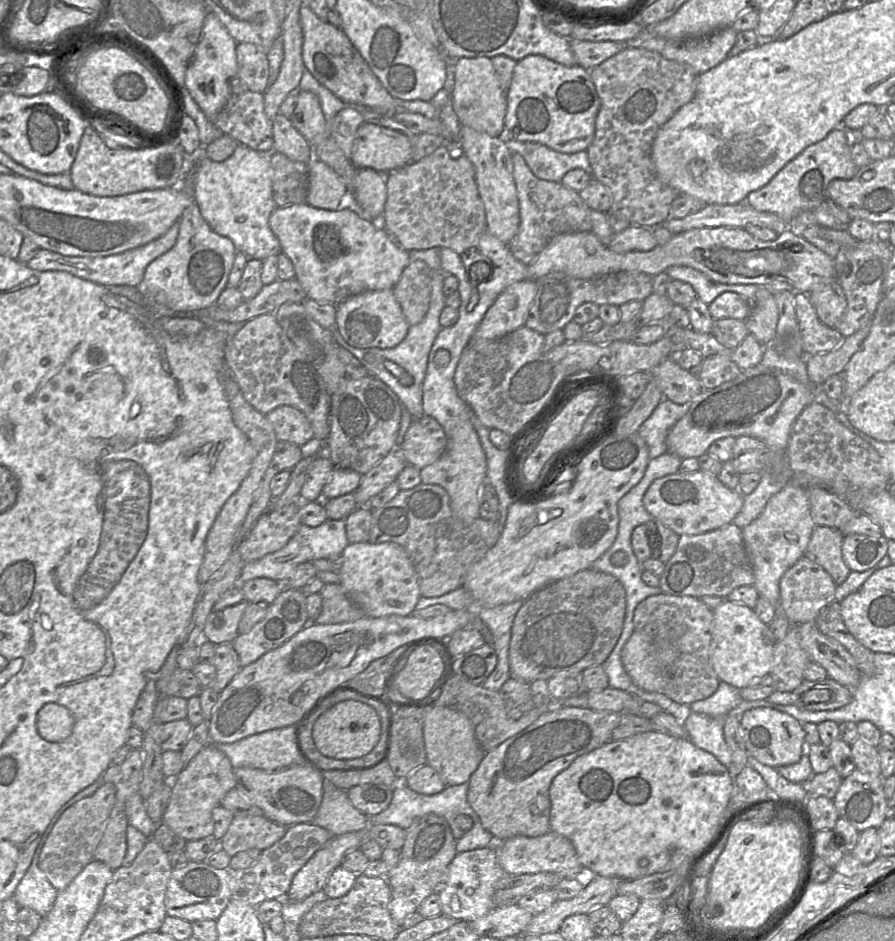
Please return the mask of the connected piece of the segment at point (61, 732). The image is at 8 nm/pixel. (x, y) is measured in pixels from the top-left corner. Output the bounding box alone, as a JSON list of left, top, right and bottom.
[37,703,74,742]

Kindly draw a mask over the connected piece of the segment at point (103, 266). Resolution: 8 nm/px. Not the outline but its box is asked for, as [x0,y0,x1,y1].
[26,221,179,287]

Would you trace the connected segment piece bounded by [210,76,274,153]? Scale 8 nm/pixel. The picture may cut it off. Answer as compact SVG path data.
M237 76L230 82L230 95L227 103L210 122L223 135L230 136L241 145L260 153L274 152L272 121L264 112L263 94L249 90Z

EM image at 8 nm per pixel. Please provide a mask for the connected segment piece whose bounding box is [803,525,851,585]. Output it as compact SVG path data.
M815 525L803 555L820 565L836 585L842 584L851 572L842 556L844 537L839 529Z

